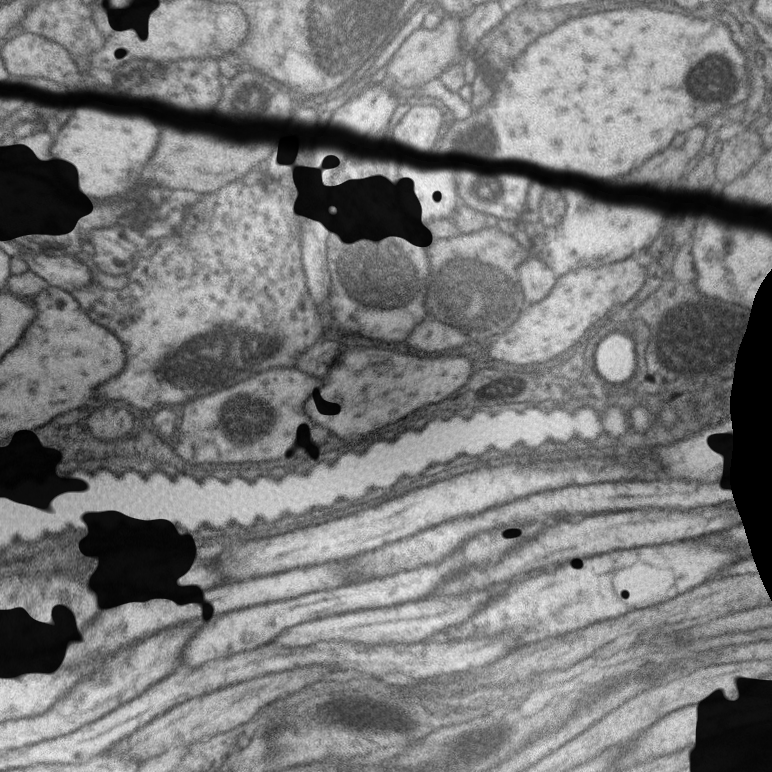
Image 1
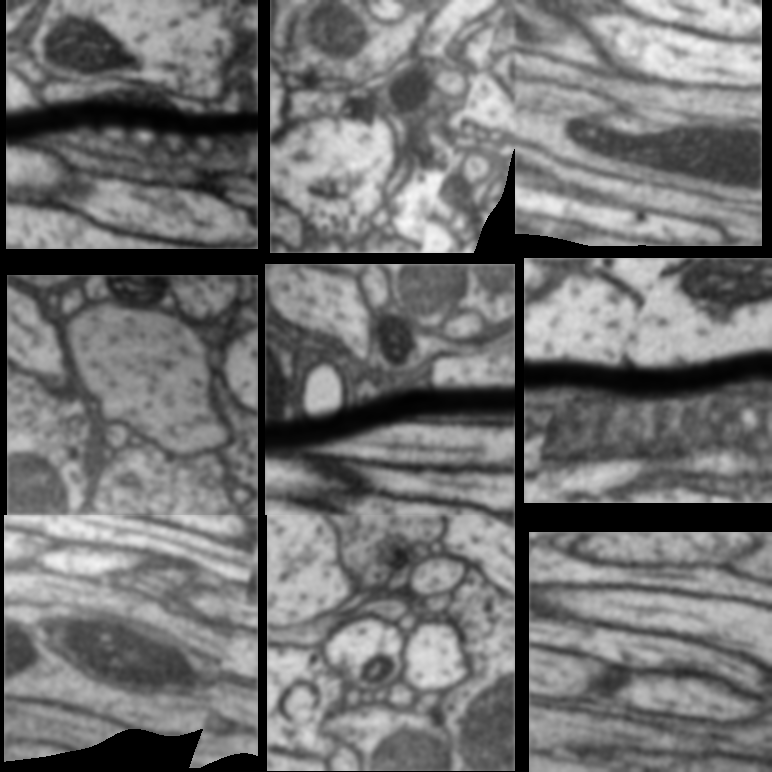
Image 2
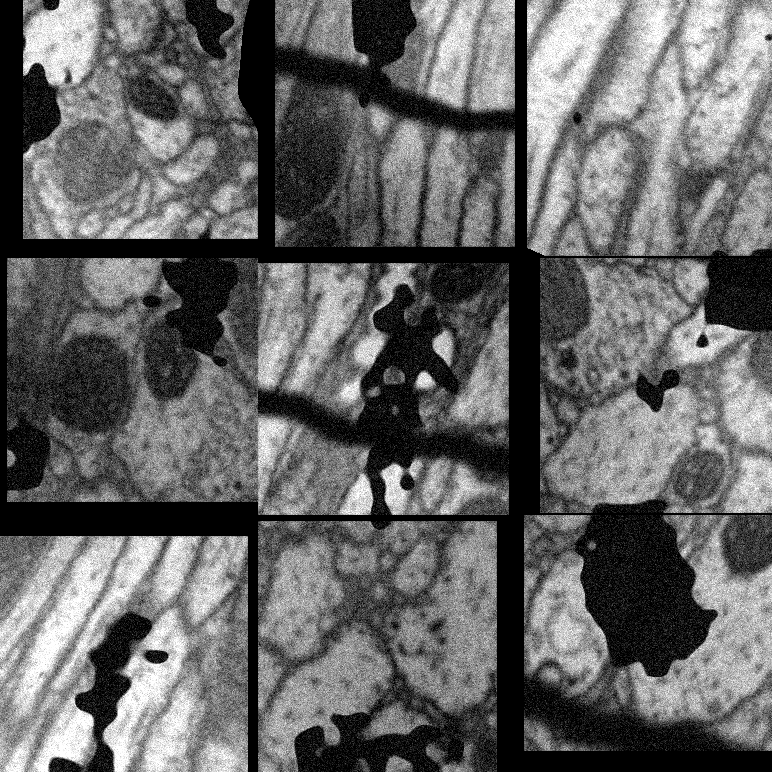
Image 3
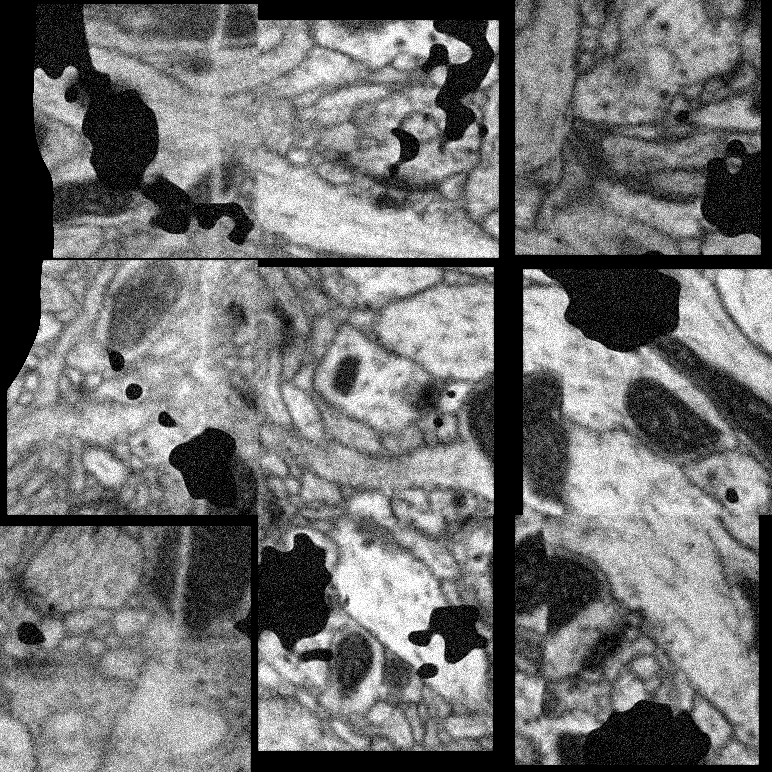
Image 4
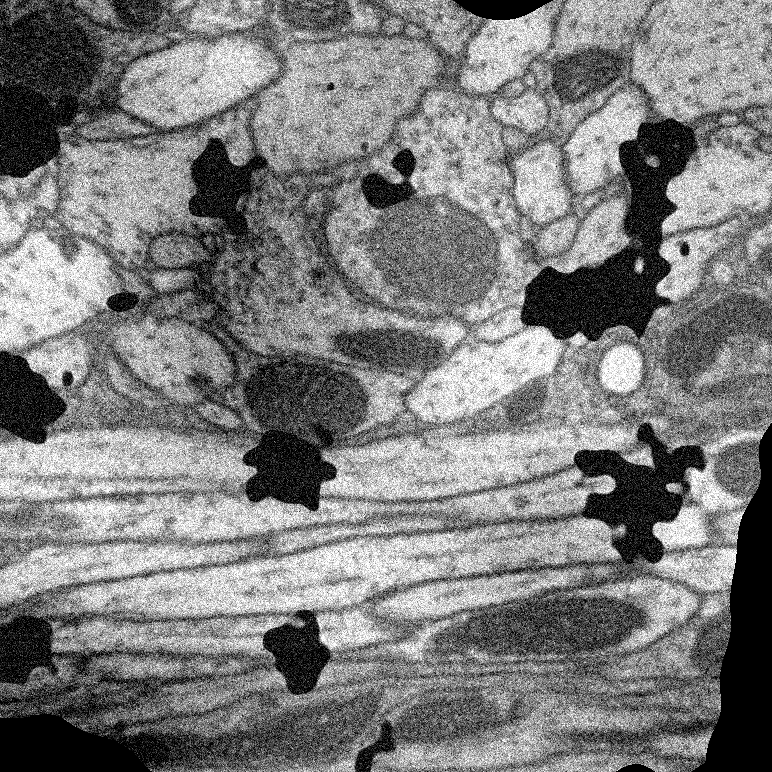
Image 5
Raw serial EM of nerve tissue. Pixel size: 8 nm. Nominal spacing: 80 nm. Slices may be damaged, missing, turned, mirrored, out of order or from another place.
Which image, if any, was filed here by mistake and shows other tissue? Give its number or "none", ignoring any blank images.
4

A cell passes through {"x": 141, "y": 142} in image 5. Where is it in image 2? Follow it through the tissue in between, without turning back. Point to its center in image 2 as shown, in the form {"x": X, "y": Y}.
{"x": 298, "y": 171}

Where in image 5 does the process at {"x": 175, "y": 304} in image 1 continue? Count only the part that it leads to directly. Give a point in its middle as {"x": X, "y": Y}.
{"x": 277, "y": 299}

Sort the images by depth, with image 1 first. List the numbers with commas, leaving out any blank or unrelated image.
1, 2, 3, 5

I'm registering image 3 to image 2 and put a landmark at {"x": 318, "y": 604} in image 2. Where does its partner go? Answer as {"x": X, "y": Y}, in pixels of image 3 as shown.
{"x": 639, "y": 709}

